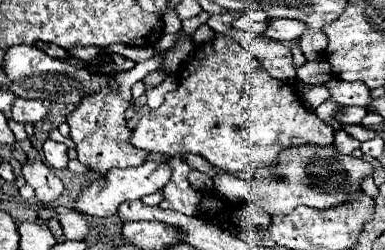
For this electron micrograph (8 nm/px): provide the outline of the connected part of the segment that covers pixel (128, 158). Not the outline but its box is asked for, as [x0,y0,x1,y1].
[67,54,161,174]

